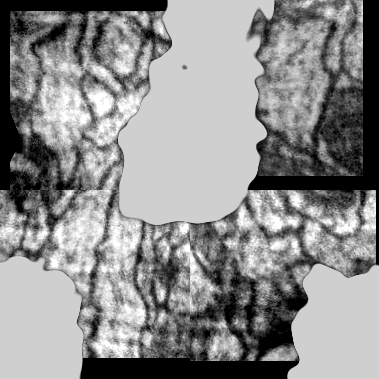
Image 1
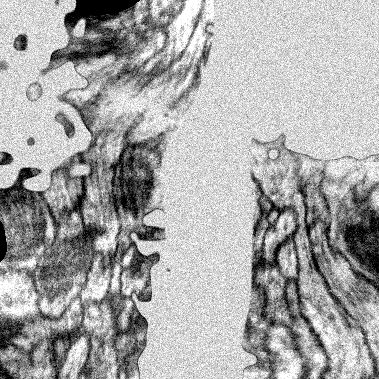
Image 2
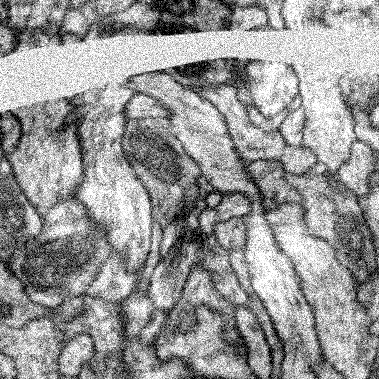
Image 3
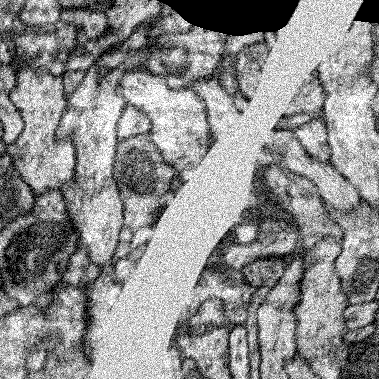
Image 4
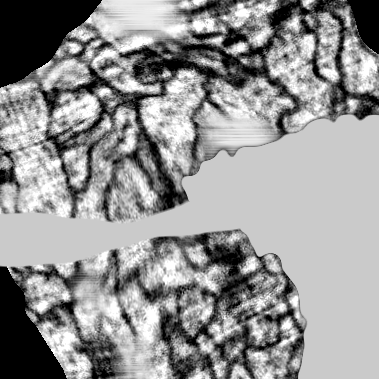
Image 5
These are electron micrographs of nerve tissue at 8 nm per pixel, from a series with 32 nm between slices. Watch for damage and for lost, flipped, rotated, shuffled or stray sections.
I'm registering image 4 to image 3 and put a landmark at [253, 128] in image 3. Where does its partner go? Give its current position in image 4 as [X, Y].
[234, 111]

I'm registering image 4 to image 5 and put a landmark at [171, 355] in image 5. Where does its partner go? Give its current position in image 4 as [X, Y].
[297, 289]

